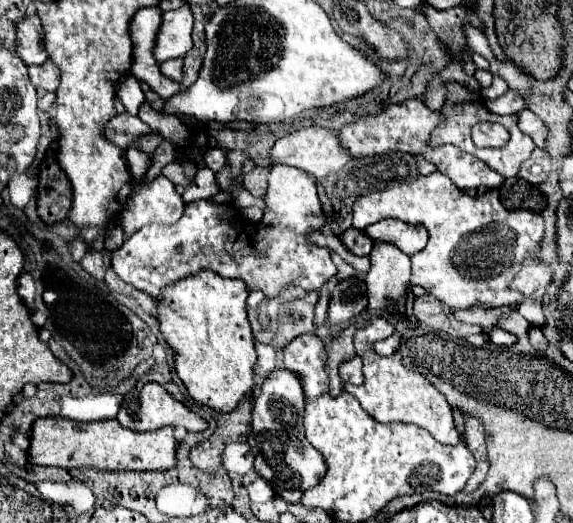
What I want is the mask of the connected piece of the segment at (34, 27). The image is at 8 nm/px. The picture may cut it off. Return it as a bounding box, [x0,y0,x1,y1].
[16,16,48,66]

